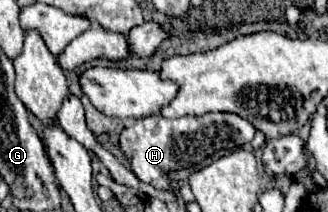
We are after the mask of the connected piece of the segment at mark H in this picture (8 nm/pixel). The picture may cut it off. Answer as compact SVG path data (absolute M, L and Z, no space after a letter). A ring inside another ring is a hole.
M206 113L200 117L166 119L162 115L148 115L136 119L134 125L120 133L120 151L130 161L132 173L156 189L168 189L172 185L170 173L188 169L194 163L202 163L218 151L230 151L246 145L254 139L254 125L234 113ZM228 143L232 147L228 147Z

